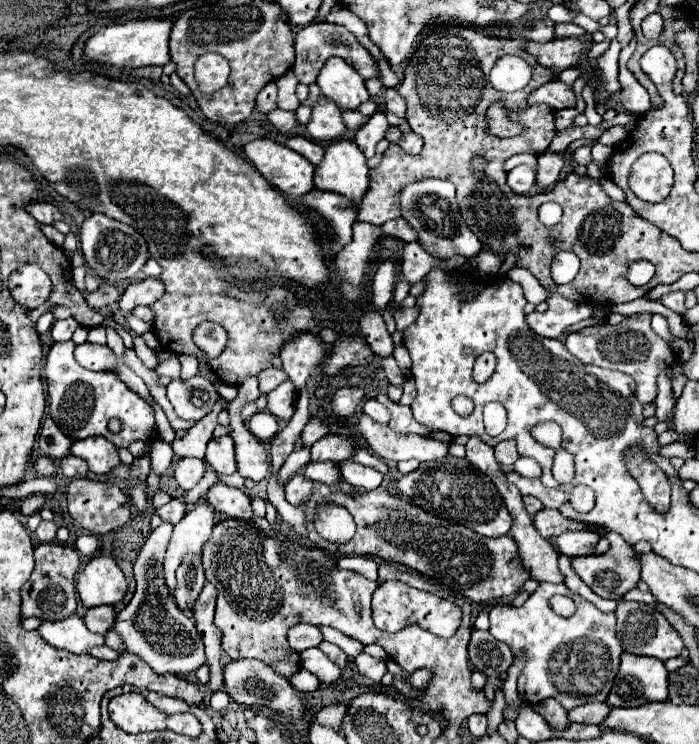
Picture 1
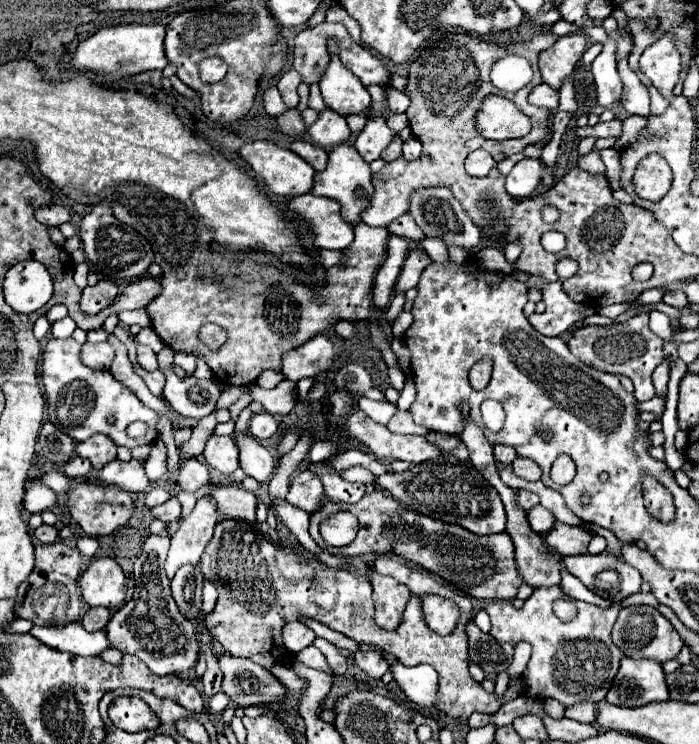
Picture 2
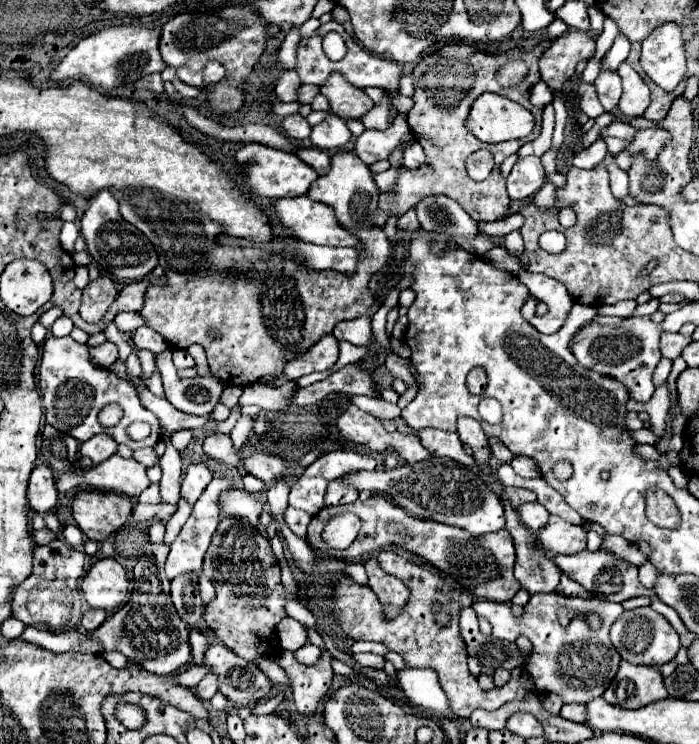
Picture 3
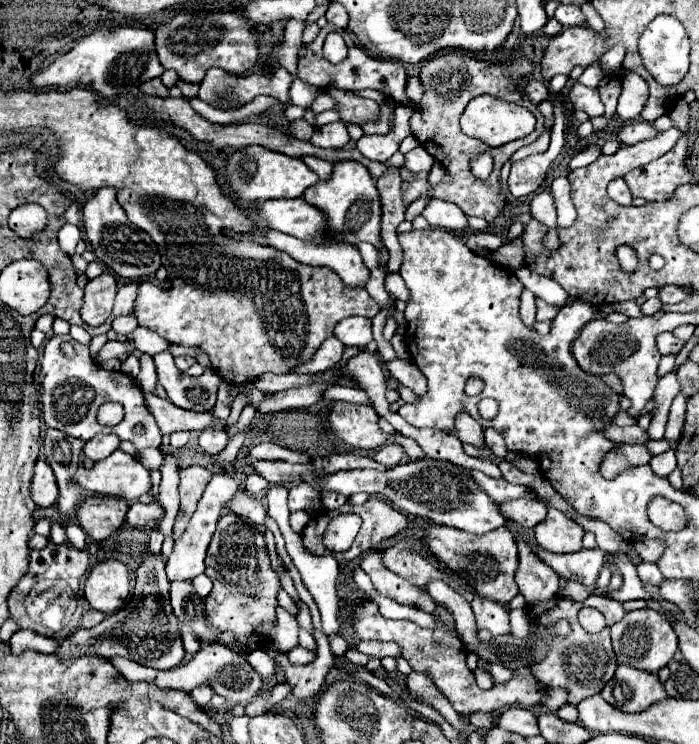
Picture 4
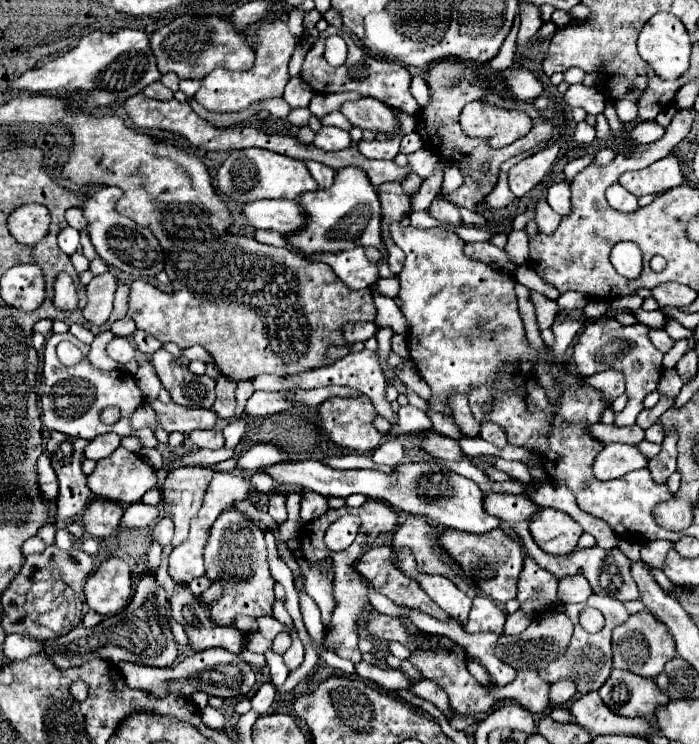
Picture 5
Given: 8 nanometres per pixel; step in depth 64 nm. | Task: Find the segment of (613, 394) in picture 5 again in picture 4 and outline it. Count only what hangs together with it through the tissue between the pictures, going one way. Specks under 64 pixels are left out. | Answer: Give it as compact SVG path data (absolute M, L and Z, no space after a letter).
M614 373L604 374L604 376L598 376L600 382L604 382L610 390L613 390L616 393L623 393L623 384L620 378Z

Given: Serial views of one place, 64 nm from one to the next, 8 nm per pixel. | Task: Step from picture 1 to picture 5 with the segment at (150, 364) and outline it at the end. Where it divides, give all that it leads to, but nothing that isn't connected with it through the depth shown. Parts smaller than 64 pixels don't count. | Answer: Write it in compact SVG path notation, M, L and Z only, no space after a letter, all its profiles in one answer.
M148 362L138 368L138 372L136 372L134 378L136 378L136 382L138 382L140 392L144 394L144 400L148 400L148 402L158 400L158 392L160 392L160 388L162 388L162 382L158 380L154 368L152 368Z

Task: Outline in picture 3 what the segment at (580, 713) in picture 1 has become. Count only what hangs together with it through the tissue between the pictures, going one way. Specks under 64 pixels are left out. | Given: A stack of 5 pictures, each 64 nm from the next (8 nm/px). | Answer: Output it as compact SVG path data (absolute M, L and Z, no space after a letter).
M564 704L560 710L560 716L572 722L584 722L584 706L582 704Z

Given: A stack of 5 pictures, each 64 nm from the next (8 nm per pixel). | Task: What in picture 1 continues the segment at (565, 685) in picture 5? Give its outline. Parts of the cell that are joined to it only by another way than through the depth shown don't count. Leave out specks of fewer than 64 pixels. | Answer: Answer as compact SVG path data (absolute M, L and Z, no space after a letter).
M548 698L548 700L540 702L540 704L536 704L534 710L536 710L538 714L542 714L542 716L548 720L550 726L566 728L566 724L568 724L566 710L560 706L560 702L556 702L556 700L552 700L552 698Z

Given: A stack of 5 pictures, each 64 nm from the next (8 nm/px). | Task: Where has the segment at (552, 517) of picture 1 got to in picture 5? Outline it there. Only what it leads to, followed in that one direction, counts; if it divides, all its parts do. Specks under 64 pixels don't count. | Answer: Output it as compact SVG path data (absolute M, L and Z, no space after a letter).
M484 494L484 510L504 522L528 520L536 514L536 506L530 504L528 496L514 494Z

